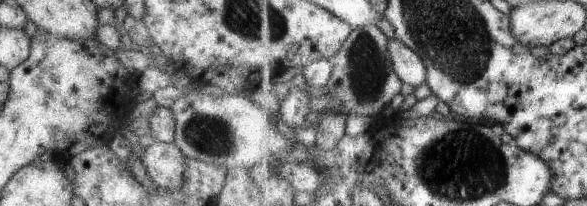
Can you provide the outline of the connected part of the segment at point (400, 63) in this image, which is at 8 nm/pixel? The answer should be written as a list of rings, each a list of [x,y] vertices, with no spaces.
[[[397,36],[390,39],[390,55],[394,61],[394,69],[406,83],[420,87],[422,83],[428,84],[428,65],[419,53],[408,47]]]

